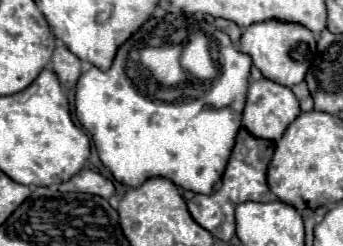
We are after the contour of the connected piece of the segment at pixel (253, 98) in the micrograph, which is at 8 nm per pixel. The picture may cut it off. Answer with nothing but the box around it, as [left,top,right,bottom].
[242,78,300,142]

